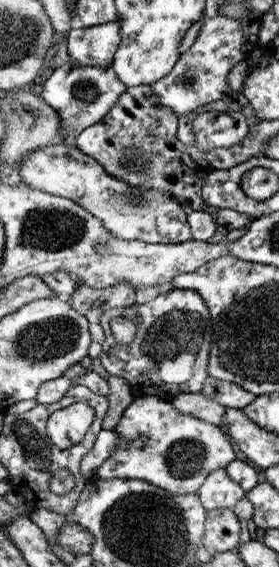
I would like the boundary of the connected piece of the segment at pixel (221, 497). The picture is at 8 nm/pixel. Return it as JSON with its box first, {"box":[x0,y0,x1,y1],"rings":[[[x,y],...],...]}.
{"box":[198,467,247,511],"rings":[[[225,467],[211,471],[211,474],[207,475],[206,482],[198,490],[198,494],[206,511],[232,509],[247,496],[242,485],[232,481],[227,475]]]}

